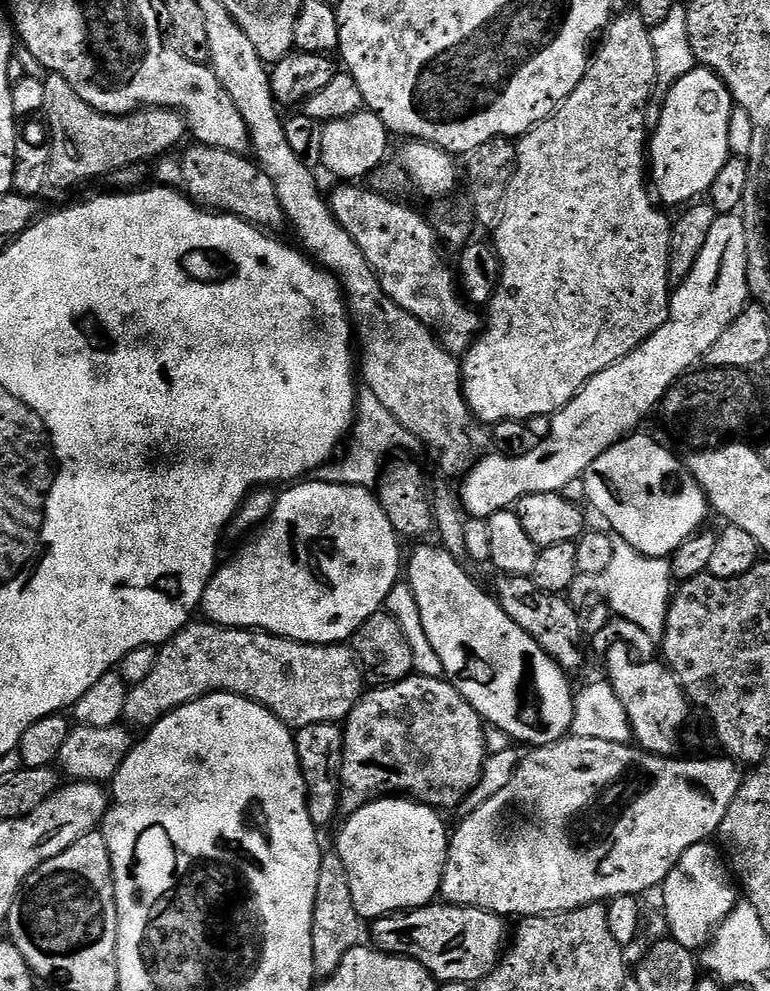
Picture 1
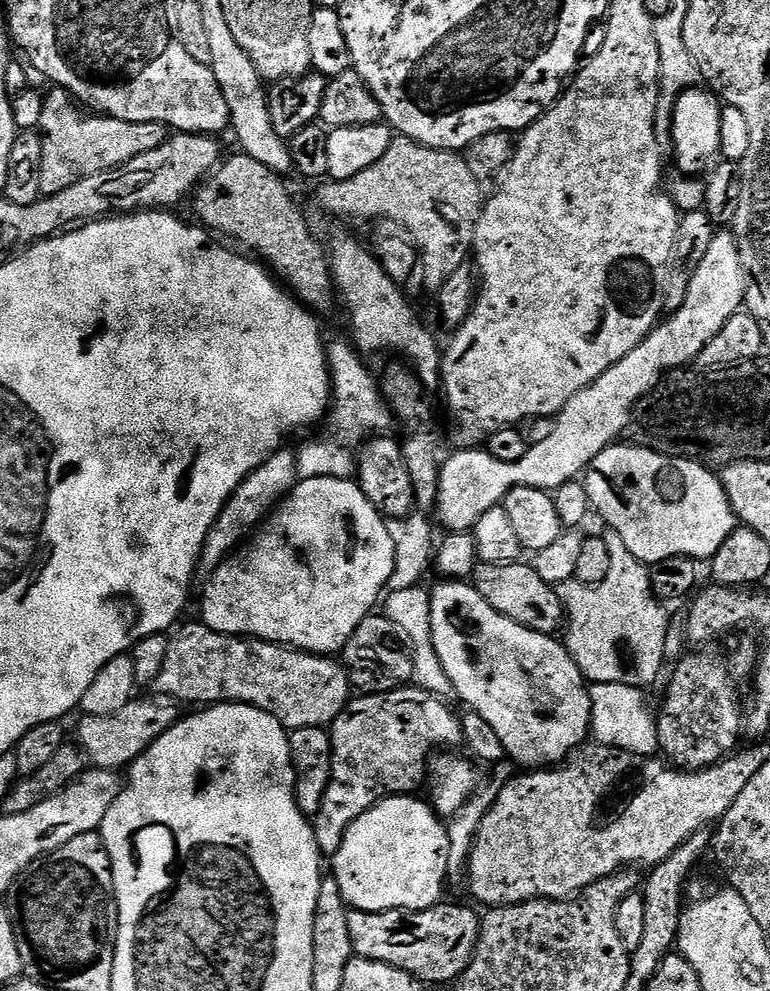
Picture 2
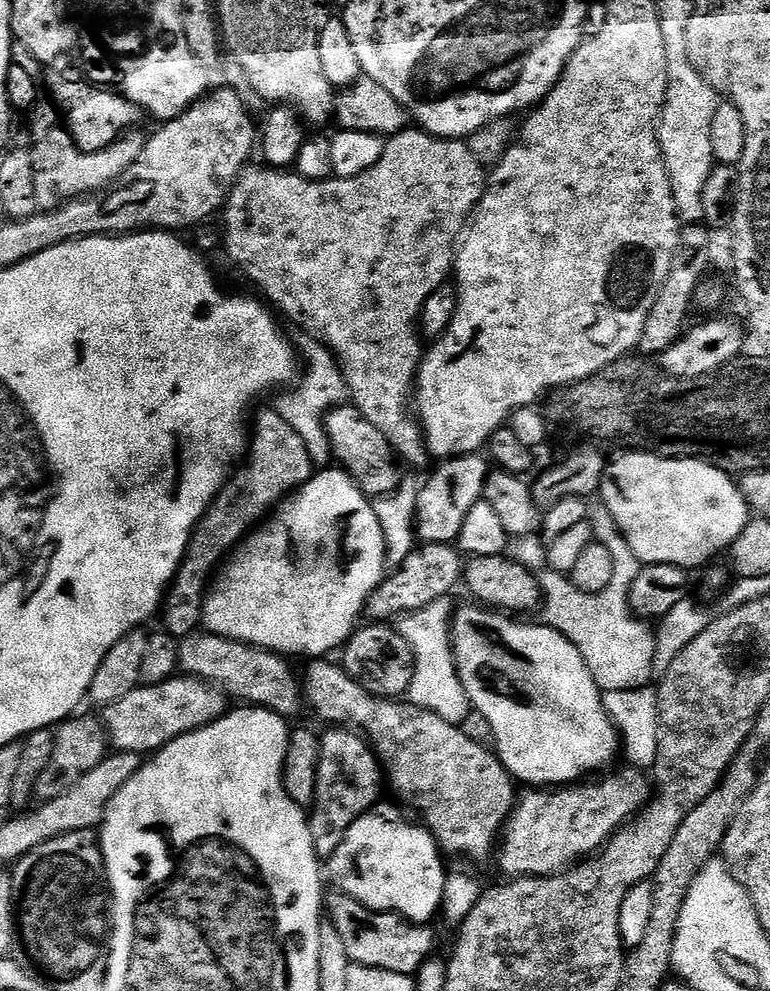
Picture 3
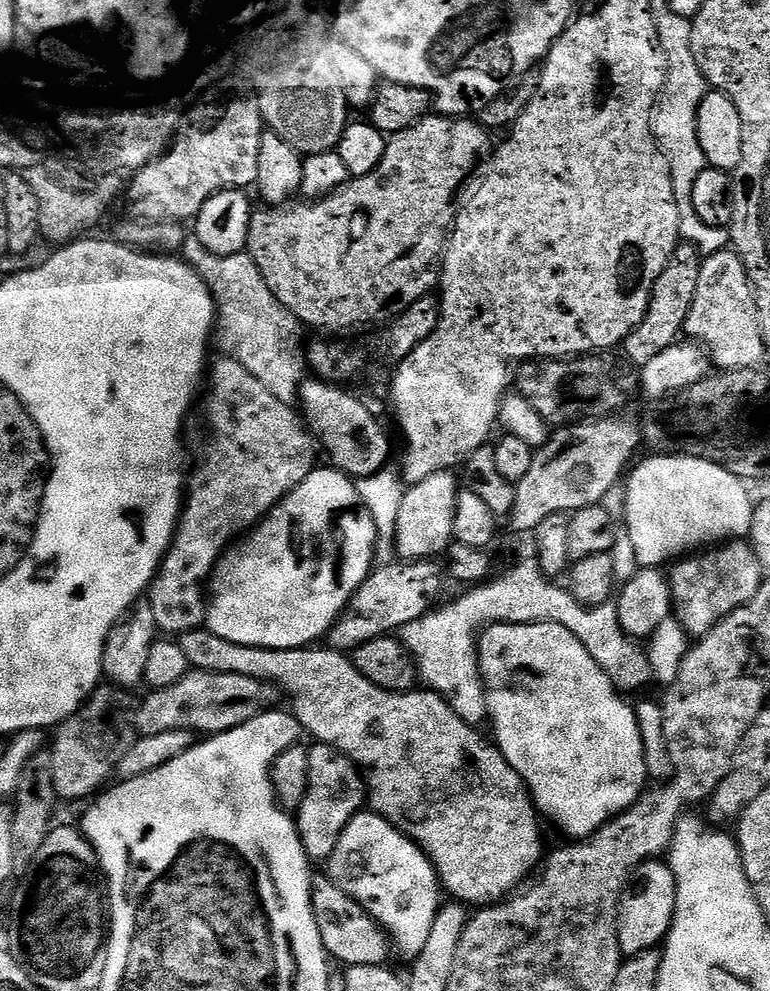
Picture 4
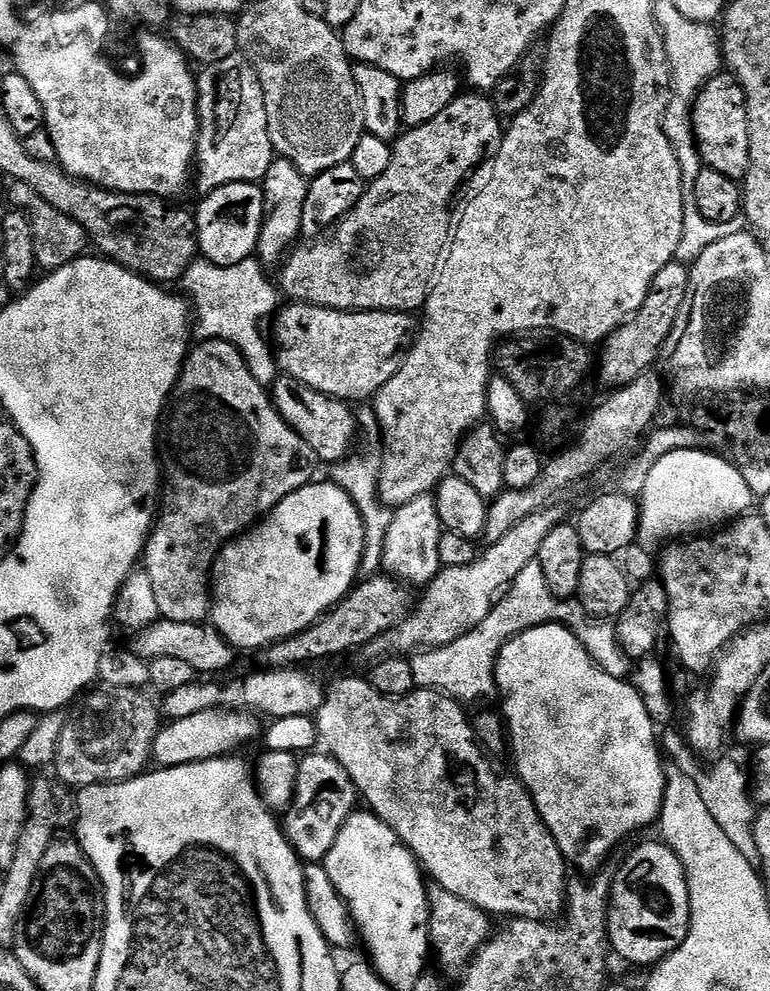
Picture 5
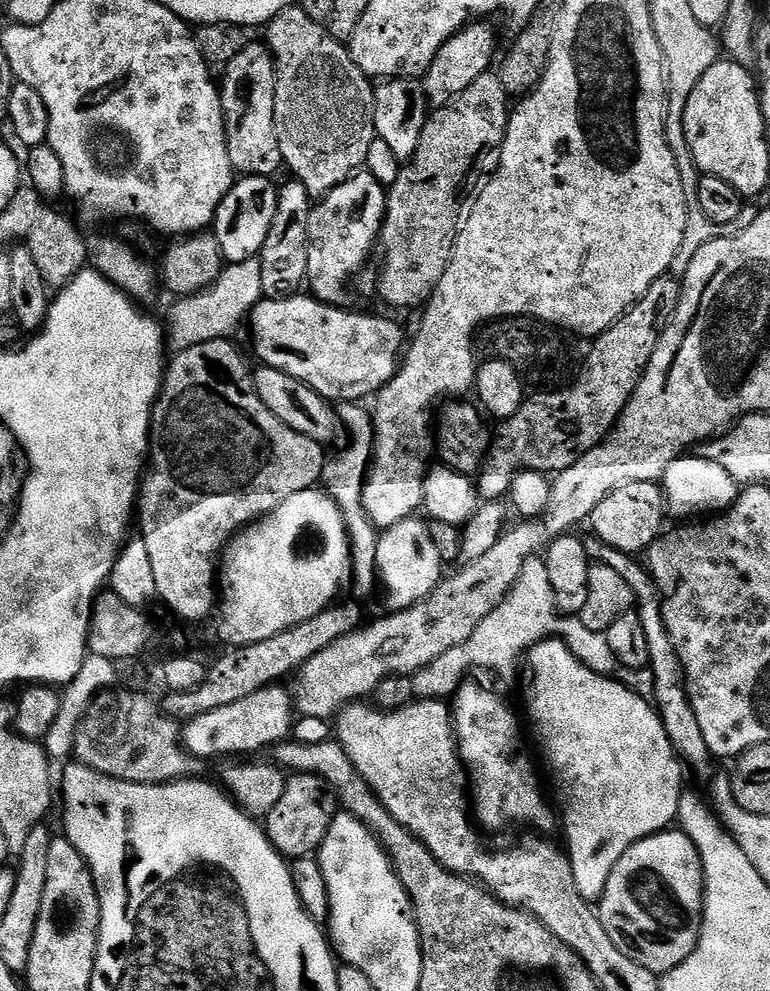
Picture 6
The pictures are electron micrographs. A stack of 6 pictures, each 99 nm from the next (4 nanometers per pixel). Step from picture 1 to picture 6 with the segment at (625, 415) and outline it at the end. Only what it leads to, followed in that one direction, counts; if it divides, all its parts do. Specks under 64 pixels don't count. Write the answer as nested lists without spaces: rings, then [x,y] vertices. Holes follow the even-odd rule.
[[[413,518],[398,522],[398,526],[390,526],[380,532],[380,541],[378,542],[378,562],[376,571],[378,573],[379,583],[384,584],[388,591],[388,612],[401,612],[418,602],[422,602],[432,591],[440,585],[442,579],[442,561],[438,558],[438,550],[434,547],[434,542],[430,542],[430,532],[427,523],[423,519]]]

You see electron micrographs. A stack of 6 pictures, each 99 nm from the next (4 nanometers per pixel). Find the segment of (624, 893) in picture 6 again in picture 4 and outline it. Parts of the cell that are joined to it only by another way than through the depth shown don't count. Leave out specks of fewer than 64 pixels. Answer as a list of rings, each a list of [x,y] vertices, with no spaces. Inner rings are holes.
[[[649,860],[640,865],[638,880],[639,876],[640,888],[633,887],[620,905],[620,947],[632,958],[655,949],[667,937],[676,916],[676,879],[667,863]]]

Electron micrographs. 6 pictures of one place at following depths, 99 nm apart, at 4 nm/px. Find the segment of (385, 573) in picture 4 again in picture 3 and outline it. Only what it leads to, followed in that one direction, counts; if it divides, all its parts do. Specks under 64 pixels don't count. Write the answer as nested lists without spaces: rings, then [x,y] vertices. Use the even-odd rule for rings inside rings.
[[[421,543],[403,557],[404,565],[396,573],[385,575],[372,592],[366,609],[367,619],[372,622],[392,622],[395,616],[407,617],[431,609],[431,604],[444,600],[461,583],[464,575],[465,557],[459,547],[452,544]]]

